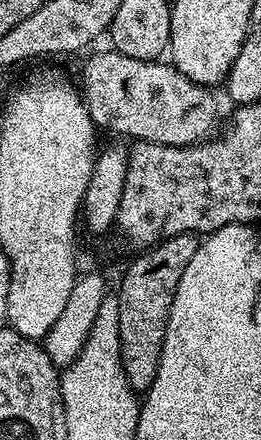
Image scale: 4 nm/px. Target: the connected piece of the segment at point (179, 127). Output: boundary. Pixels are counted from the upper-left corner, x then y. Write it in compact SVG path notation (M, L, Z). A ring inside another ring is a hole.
M107 51L107 53L94 53L82 65L82 85L80 84L80 92L83 101L85 101L90 117L94 120L95 126L99 130L111 129L114 133L123 133L129 139L139 139L142 141L152 141L161 145L197 145L209 138L215 132L214 128L218 125L218 101L213 97L211 90L204 85L198 85L192 79L188 79L173 64L165 63L162 65L161 60L141 61L140 59L132 59L123 53L115 53Z

